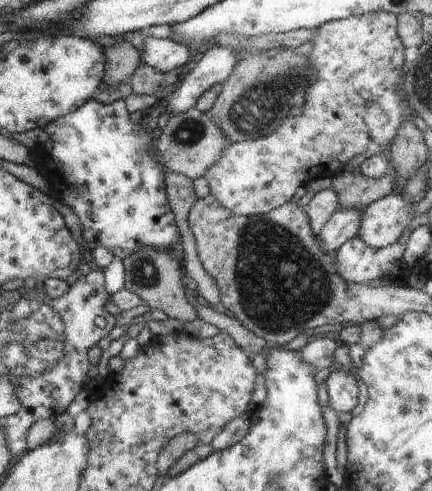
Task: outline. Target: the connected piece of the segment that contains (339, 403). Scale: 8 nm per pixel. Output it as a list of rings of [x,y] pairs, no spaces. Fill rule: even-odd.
[[[333,369],[325,381],[328,405],[337,413],[351,411],[359,401],[355,372],[350,369]]]

